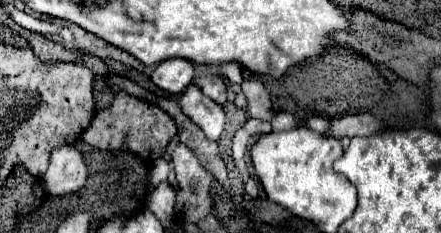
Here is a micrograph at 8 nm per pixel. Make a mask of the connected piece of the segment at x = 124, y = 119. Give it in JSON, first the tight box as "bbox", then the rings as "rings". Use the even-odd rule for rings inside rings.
{"bbox":[82,93,176,159],"rings":[[[124,93],[124,97],[118,97],[116,103],[104,111],[100,111],[90,127],[82,133],[82,141],[90,145],[92,149],[112,151],[112,149],[130,149],[132,153],[140,155],[142,159],[154,159],[162,157],[176,135],[176,125],[168,113],[164,113],[160,107],[150,105],[142,99],[130,97]],[[142,113],[144,113],[144,125],[142,125]]]}

